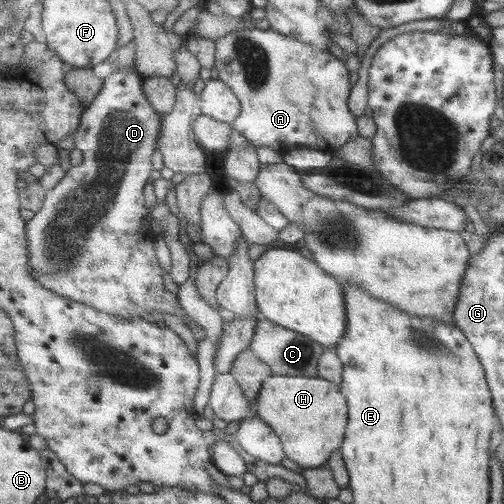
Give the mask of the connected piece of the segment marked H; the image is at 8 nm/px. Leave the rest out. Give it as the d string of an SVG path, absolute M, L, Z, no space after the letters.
M271 375L260 390L257 415L280 436L286 456L303 469L322 467L341 448L349 418L347 400L339 386L323 378Z

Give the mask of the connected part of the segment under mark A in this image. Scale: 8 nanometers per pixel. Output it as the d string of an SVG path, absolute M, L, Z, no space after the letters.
M261 24L230 32L216 41L215 67L218 78L228 84L242 102L242 113L233 127L255 147L267 146L285 154L290 148L304 146L333 154L347 141L360 135L358 117L348 103L353 86L350 70L333 53L317 50L312 44L305 44Z

